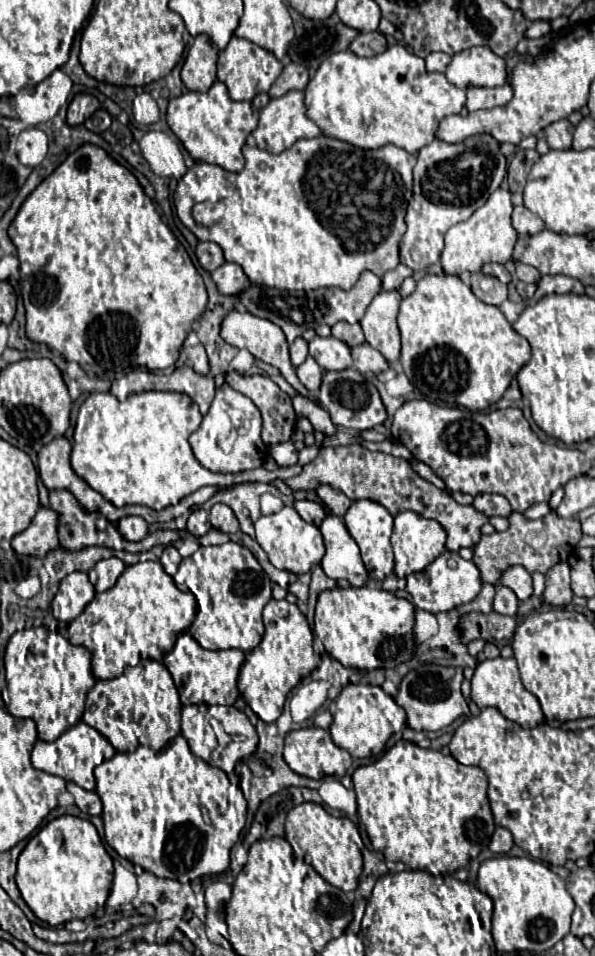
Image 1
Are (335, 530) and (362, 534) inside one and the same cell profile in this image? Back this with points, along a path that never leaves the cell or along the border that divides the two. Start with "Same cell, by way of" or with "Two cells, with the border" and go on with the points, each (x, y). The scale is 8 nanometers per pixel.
Two cells, with the border (343, 518), (348, 533), (350, 533), (352, 539), (356, 541), (360, 548), (362, 561), (368, 568), (372, 584)

